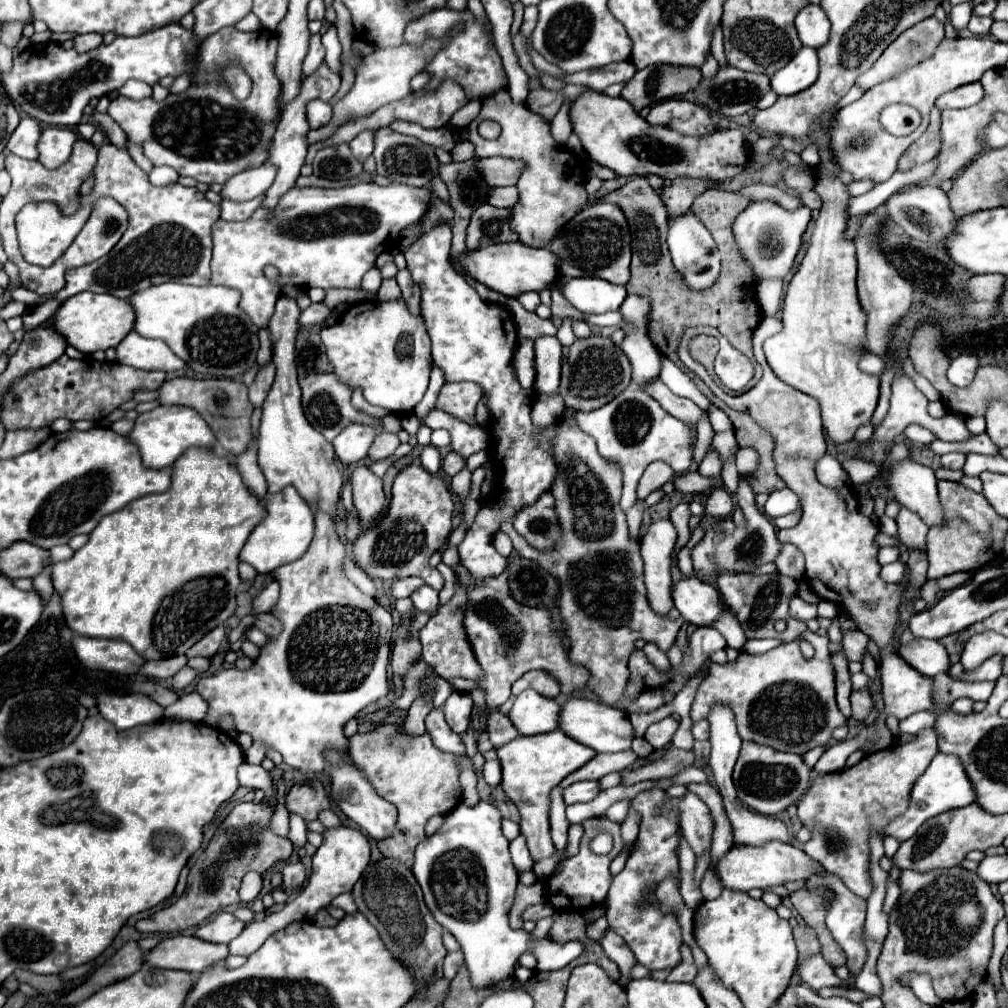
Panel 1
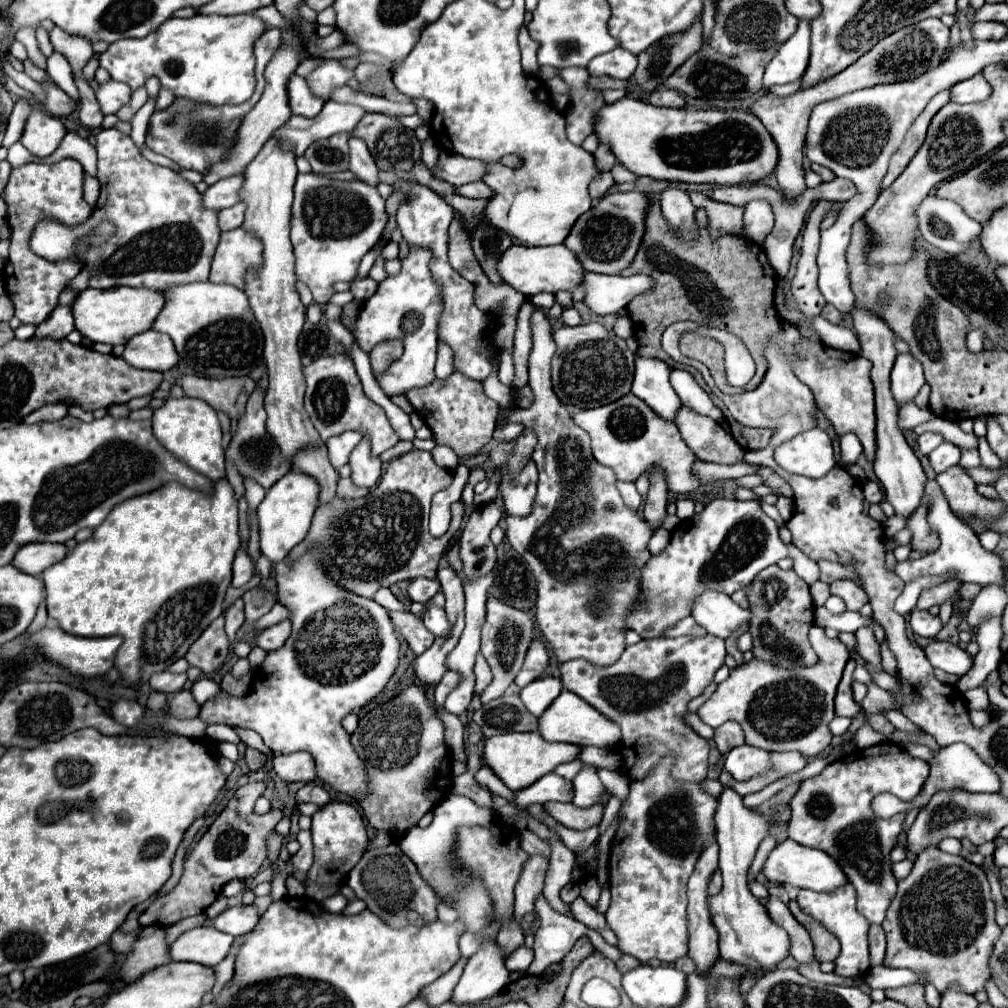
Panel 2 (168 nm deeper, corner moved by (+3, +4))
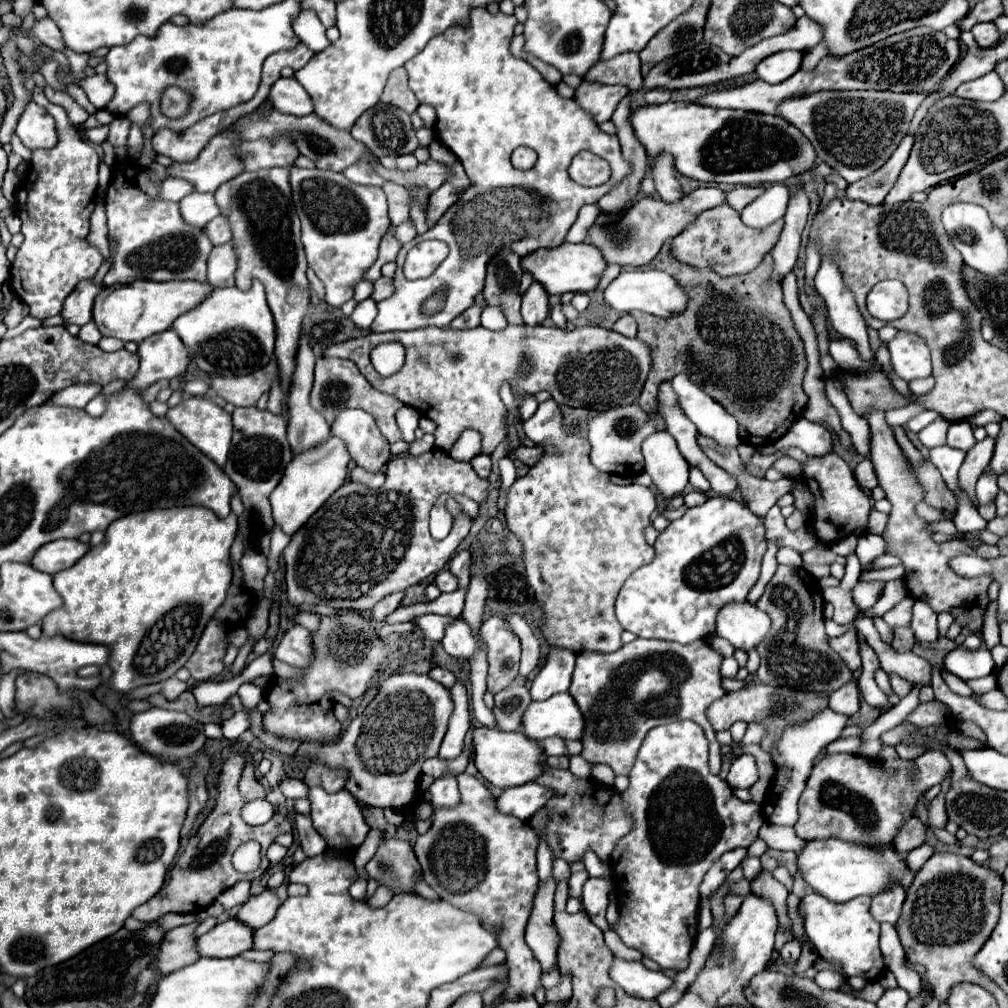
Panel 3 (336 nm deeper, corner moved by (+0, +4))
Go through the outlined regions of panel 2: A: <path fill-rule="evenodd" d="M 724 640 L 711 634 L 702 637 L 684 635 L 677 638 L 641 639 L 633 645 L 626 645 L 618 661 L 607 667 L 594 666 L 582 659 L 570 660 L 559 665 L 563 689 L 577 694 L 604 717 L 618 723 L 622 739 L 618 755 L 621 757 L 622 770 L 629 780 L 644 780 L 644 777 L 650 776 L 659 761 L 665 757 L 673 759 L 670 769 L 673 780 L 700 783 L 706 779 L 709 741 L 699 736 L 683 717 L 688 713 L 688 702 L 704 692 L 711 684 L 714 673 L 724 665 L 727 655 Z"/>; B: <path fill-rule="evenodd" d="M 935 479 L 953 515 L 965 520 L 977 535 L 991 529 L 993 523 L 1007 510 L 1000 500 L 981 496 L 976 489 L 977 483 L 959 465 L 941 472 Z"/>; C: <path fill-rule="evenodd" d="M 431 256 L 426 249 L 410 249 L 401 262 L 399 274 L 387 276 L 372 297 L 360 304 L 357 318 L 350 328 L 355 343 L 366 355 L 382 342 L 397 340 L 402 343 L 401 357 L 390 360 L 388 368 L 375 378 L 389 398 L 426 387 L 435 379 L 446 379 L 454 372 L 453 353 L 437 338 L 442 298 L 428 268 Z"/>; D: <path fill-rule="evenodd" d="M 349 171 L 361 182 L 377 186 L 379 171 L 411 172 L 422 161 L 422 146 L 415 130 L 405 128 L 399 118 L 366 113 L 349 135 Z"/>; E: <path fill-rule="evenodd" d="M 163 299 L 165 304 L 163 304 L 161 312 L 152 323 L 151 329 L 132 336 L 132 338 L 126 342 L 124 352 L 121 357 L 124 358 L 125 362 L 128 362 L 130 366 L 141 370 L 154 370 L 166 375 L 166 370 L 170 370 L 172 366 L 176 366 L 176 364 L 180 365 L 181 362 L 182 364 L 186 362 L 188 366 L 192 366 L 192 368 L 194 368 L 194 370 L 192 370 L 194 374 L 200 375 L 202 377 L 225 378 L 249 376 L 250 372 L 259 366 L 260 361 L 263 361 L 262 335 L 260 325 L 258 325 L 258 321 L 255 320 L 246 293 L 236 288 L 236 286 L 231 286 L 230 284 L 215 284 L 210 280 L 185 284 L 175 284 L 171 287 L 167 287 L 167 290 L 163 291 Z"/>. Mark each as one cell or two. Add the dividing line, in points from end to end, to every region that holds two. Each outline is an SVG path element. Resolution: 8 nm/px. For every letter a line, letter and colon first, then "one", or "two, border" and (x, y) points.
A: one
B: one
C: two, border (439, 342), (434, 362), (436, 378)
D: two, border (351, 135), (359, 137), (366, 144), (367, 150), (379, 170)
E: two, border (151, 329), (161, 331), (169, 337), (181, 361)

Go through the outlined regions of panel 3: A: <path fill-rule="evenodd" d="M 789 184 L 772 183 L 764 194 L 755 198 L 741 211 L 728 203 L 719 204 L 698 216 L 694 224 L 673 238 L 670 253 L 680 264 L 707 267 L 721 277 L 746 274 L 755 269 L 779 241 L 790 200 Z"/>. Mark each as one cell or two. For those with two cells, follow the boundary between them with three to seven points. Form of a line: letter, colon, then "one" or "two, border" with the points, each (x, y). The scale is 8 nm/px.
A: two, border (740, 211), (740, 219), (754, 228), (762, 228), (779, 218), (783, 219)

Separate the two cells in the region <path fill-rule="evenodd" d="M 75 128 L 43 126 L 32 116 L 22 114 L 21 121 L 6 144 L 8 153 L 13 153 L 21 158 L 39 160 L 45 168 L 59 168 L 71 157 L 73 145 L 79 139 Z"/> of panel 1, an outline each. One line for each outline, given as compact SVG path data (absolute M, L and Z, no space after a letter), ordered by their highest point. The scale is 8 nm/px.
M22 114L21 121L6 144L8 153L13 153L21 158L36 160L38 137L41 136L42 123L32 116Z
M43 126L41 136L38 137L37 153L45 168L59 168L71 157L73 145L79 139L75 128Z

